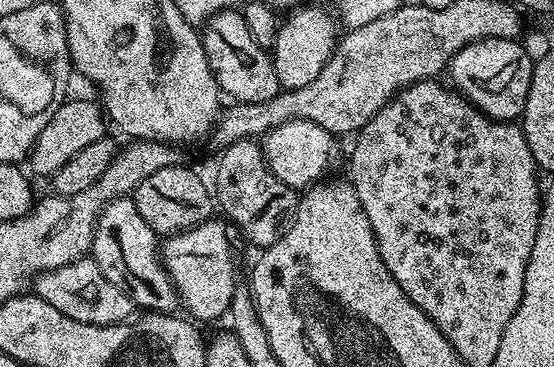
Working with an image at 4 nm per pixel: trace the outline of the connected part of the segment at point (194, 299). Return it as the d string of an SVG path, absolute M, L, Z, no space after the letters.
M213 216L194 228L167 235L160 246L161 263L164 271L172 277L172 283L176 285L179 301L182 306L189 310L187 313L200 324L212 322L215 318L221 317L223 319L227 315L234 292L238 288L238 282L236 282L236 258L232 255L232 238L228 235L230 226L227 221L224 221L225 223L219 222L218 218Z

